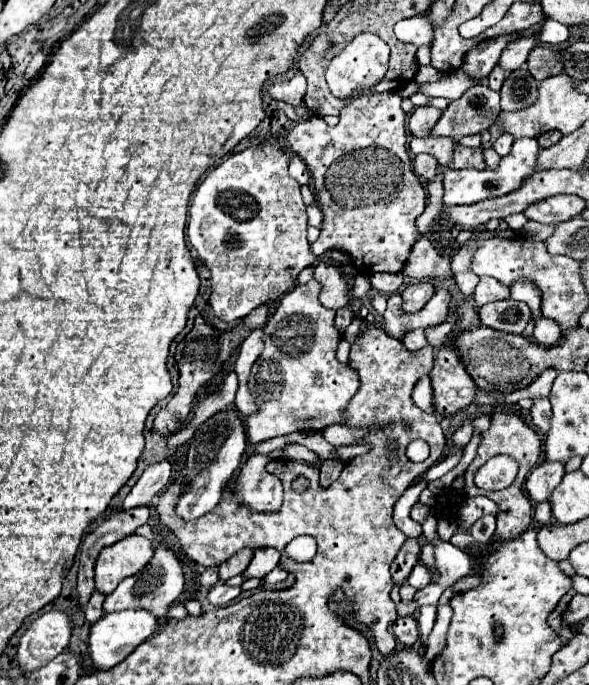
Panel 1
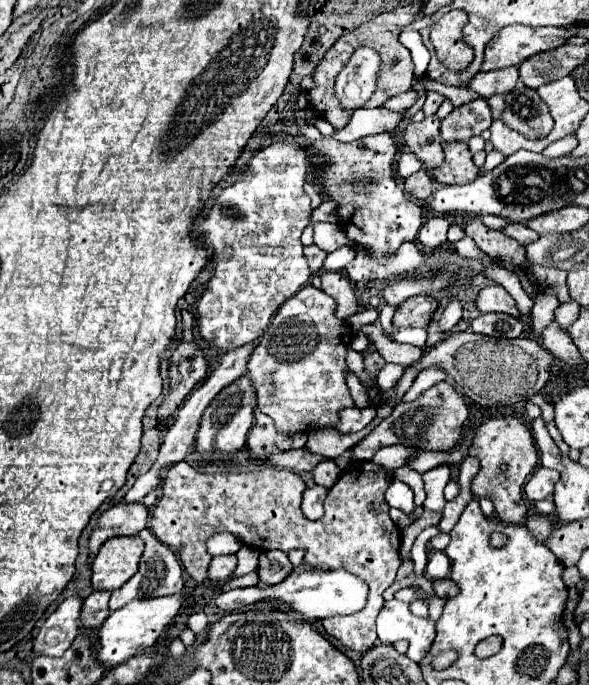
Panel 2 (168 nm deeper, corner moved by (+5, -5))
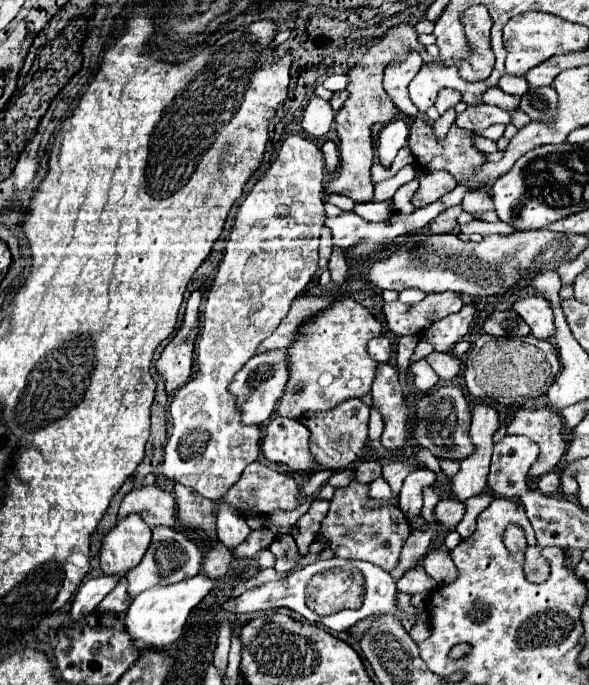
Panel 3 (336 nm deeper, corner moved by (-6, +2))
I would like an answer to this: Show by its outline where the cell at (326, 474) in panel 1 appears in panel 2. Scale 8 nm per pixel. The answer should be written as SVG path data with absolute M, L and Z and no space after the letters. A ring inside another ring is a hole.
M314 484L312 488L308 488L304 492L304 500L302 500L302 512L310 518L310 520L318 520L324 512L322 504L324 504L324 498L328 494L328 488L326 486L318 486Z

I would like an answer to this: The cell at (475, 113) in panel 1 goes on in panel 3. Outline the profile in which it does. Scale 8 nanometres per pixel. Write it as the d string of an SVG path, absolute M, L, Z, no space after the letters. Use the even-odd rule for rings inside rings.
M483 103L467 107L463 113L457 115L457 121L455 121L457 127L463 127L473 133L483 133L493 124L509 125L509 123L511 123L509 113L501 111L497 106Z

